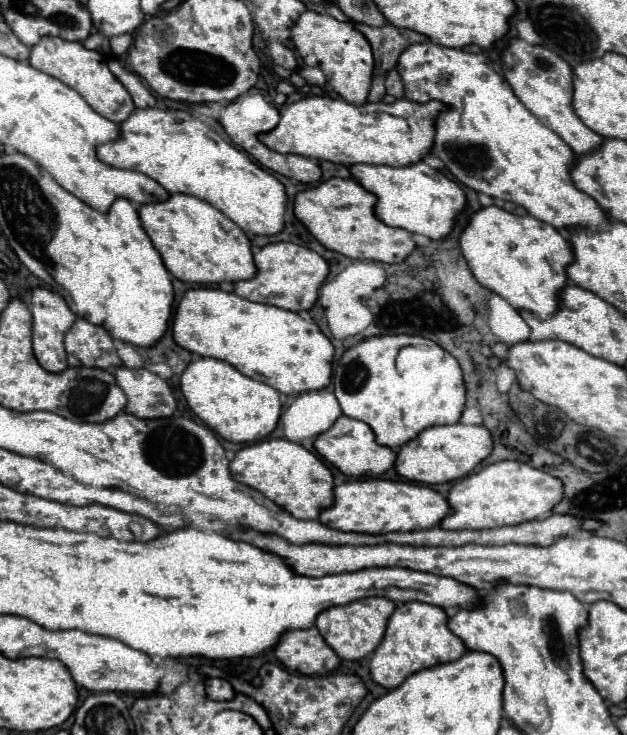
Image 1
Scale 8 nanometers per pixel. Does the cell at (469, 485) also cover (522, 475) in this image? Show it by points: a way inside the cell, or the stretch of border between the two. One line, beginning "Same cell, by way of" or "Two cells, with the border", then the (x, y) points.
Same cell, by way of (496, 476)

